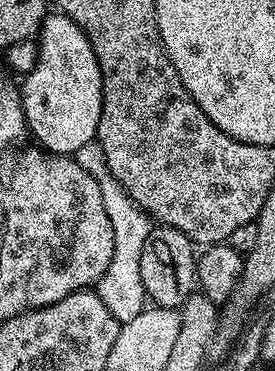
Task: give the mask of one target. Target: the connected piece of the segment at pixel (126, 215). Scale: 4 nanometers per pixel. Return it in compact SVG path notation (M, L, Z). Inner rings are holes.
M98 143L81 146L81 150L77 150L73 155L75 161L101 186L101 202L105 202L105 214L109 214L109 226L113 226L113 262L109 262L109 270L105 270L99 280L97 291L101 302L105 302L105 310L109 310L109 314L113 314L113 318L117 318L120 325L124 325L137 318L137 314L141 314L149 304L147 287L143 284L141 274L141 254L145 250L145 242L151 233L153 221L131 201L125 189L111 177Z

